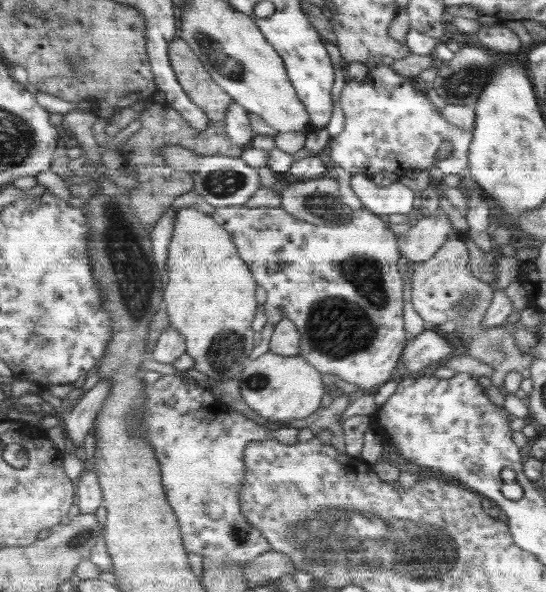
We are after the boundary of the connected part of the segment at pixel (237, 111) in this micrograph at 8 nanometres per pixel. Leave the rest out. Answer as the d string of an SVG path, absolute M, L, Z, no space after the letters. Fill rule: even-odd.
M233 102L227 108L226 118L222 121L224 130L232 144L248 149L255 138L254 130L251 128L249 110L244 105Z

